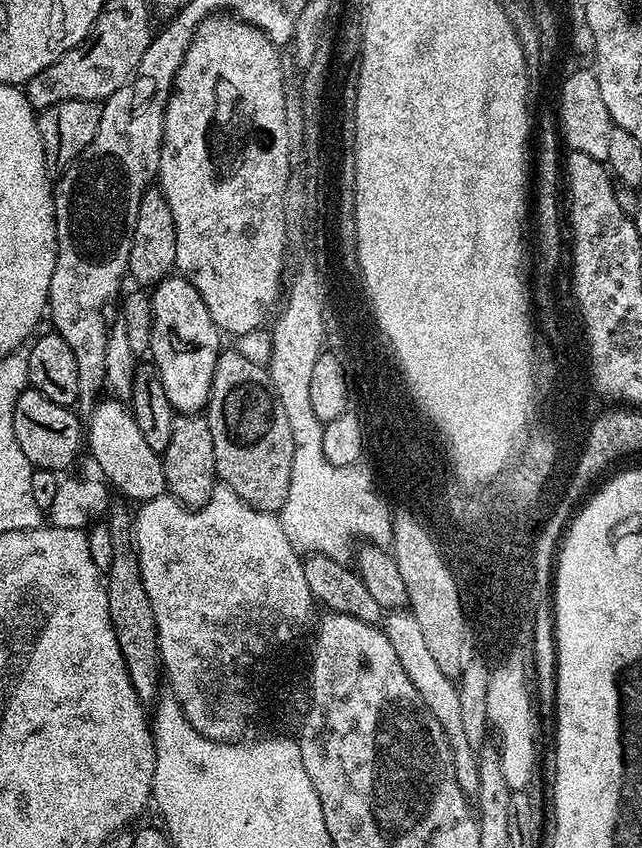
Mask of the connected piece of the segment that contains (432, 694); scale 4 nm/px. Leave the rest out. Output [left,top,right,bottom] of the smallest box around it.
[382,611,479,796]

